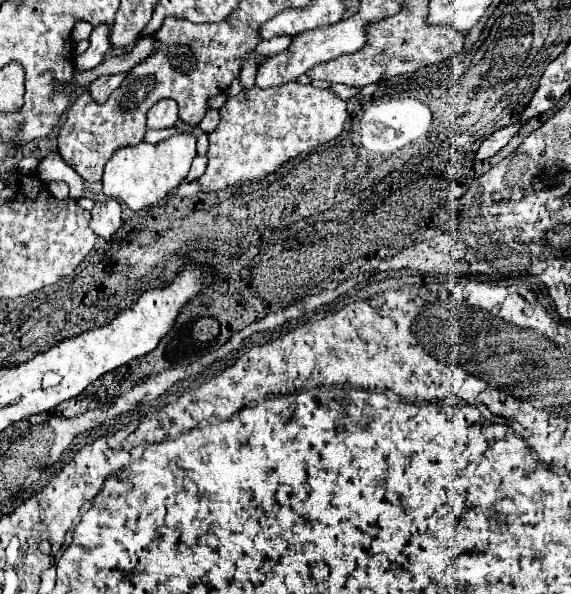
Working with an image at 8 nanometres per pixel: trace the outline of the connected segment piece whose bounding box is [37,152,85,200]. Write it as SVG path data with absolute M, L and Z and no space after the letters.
M49 152L41 160L39 170L37 170L37 178L43 182L43 186L47 186L53 180L63 180L69 186L69 196L71 198L77 198L77 200L85 198L85 190L83 190L81 178L69 166L65 166L63 158L57 156L55 152Z

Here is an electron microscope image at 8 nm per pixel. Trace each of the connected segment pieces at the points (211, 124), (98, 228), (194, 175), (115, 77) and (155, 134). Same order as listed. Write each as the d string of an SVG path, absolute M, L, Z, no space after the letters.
M209 110L209 112L203 116L203 122L199 124L199 128L209 134L209 132L213 132L213 130L217 128L217 124L219 124L219 110Z
M107 198L103 202L97 202L91 210L91 230L105 238L111 240L113 234L121 228L121 206L119 202L113 202L113 198Z
M197 156L197 158L193 160L193 164L191 164L191 172L189 172L187 182L197 180L197 178L205 172L205 166L207 166L207 156Z
M125 72L121 74L111 74L111 76L99 76L95 82L89 84L89 92L91 92L91 98L95 102L105 102L109 98L109 94L125 80Z
M165 128L165 130L147 130L143 140L148 143L156 144L173 136L175 134L175 128Z

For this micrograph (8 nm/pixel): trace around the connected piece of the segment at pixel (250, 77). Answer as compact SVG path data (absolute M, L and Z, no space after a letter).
M248 59L245 61L241 73L240 73L240 83L245 89L250 89L255 86L255 76L258 69L258 64Z

